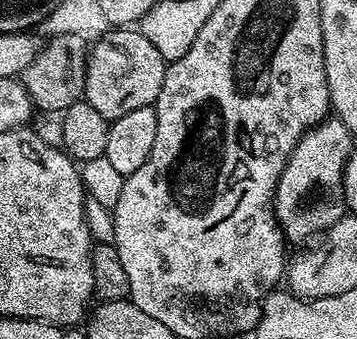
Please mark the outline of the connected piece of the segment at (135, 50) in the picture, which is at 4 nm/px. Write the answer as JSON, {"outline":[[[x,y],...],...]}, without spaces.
{"outline":[[[116,26],[108,32],[96,45],[91,45],[88,54],[88,66],[84,74],[83,99],[88,101],[102,118],[114,121],[122,118],[122,114],[130,114],[130,110],[138,110],[138,106],[155,105],[158,94],[162,90],[166,62],[162,54],[142,33],[132,26]]]}

